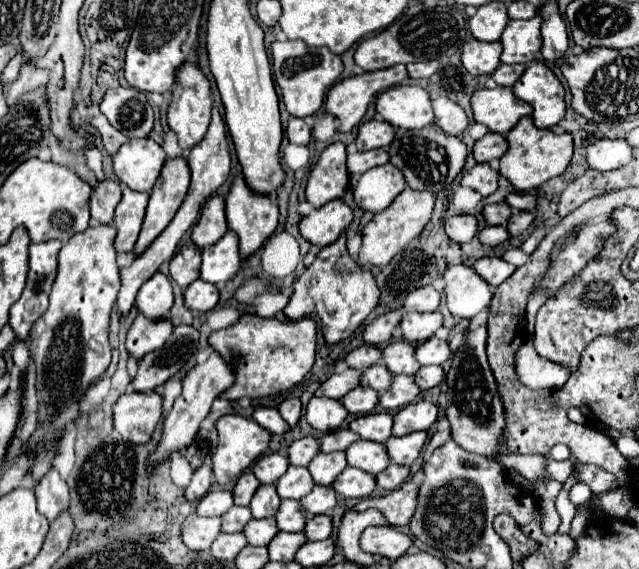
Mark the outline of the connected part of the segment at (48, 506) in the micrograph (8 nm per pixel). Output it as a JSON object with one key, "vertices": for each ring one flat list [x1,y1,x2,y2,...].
{"vertices":[[52,468,36,486,36,500,38,500,38,510,54,522,64,510,70,506,70,494,68,494,68,484,58,476,58,472]]}

